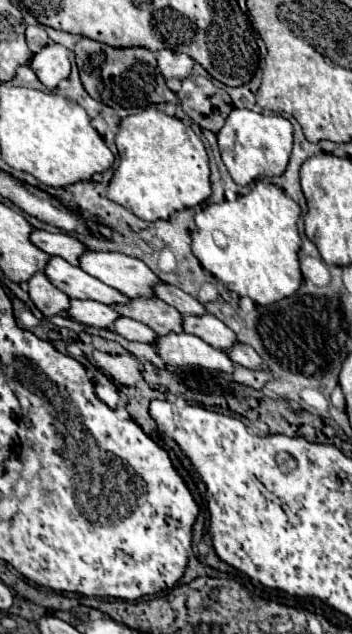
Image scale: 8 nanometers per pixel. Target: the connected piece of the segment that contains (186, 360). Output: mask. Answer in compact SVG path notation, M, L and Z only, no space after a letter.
M170 332L166 336L158 336L152 346L170 366L202 366L208 370L232 372L232 360L224 352L210 348L210 344L186 332Z

